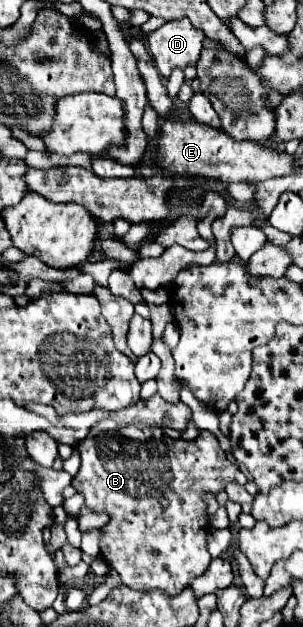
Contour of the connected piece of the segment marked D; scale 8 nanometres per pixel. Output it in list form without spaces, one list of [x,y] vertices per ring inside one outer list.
[[[188,18],[172,20],[148,34],[150,54],[158,72],[168,78],[172,68],[196,66],[202,52],[202,30],[194,28]]]

